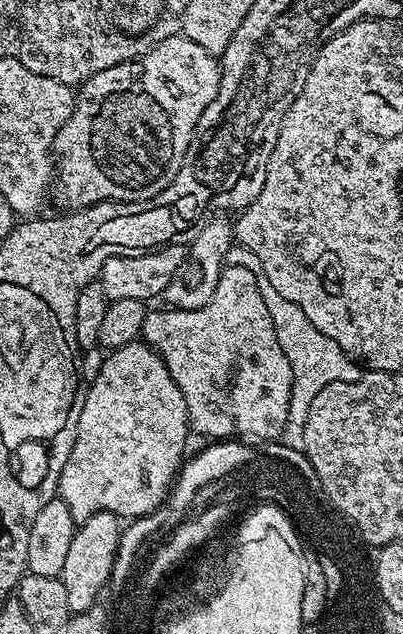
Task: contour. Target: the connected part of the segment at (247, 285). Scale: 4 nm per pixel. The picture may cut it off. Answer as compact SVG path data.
M226 265L221 271L219 287L215 287L215 295L211 295L211 303L207 307L198 309L174 309L172 307L150 308L143 319L143 331L141 337L145 344L150 345L163 359L167 371L171 371L171 379L183 391L183 399L187 403L187 415L189 427L194 434L202 433L205 439L244 439L249 443L257 441L269 441L273 443L277 437L289 425L289 408L291 407L291 387L293 376L291 375L291 363L287 363L287 355L283 355L283 347L279 347L279 339L275 335L275 323L271 323L271 311L267 311L267 303L261 294L261 281L258 274L247 271L247 267L238 265Z

